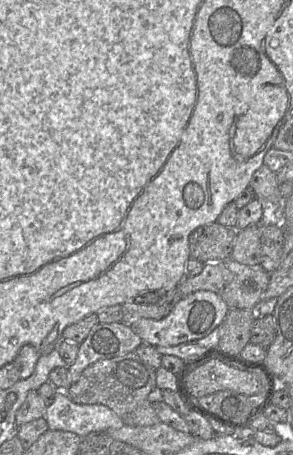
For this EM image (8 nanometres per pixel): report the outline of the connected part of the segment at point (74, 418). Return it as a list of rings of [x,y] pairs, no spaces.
[[[58,391],[54,401],[46,407],[45,419],[50,430],[68,431],[85,437],[91,432],[106,431],[121,428],[124,423],[117,414],[101,404],[76,404],[65,391]]]

